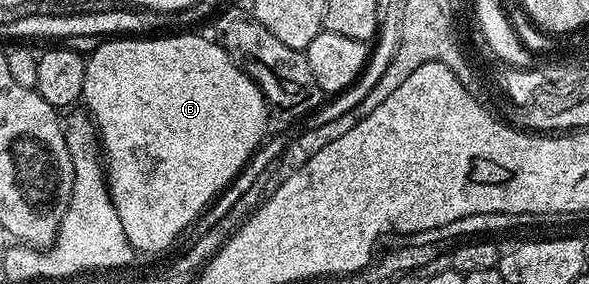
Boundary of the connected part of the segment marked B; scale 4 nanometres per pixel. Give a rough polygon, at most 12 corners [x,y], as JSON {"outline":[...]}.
{"outline":[[199,35],[111,37],[82,102],[136,252],[264,142],[269,104]]}

